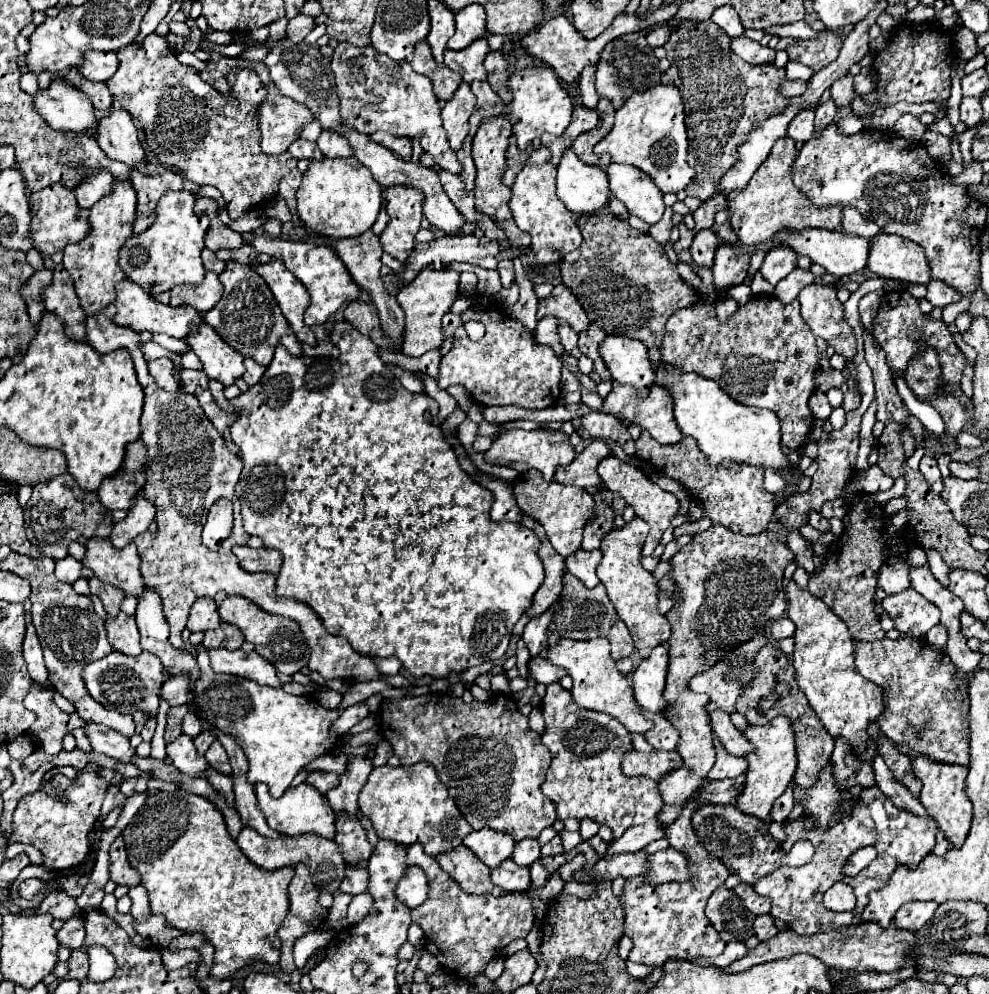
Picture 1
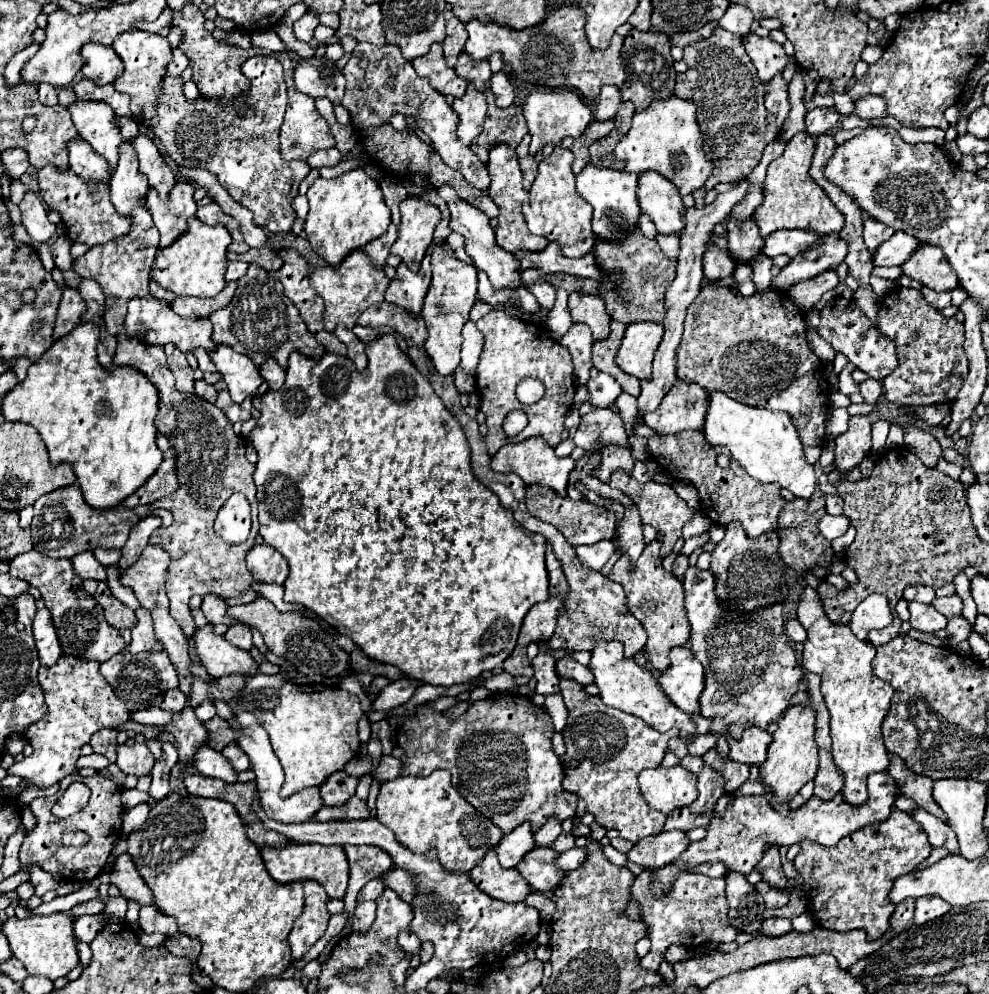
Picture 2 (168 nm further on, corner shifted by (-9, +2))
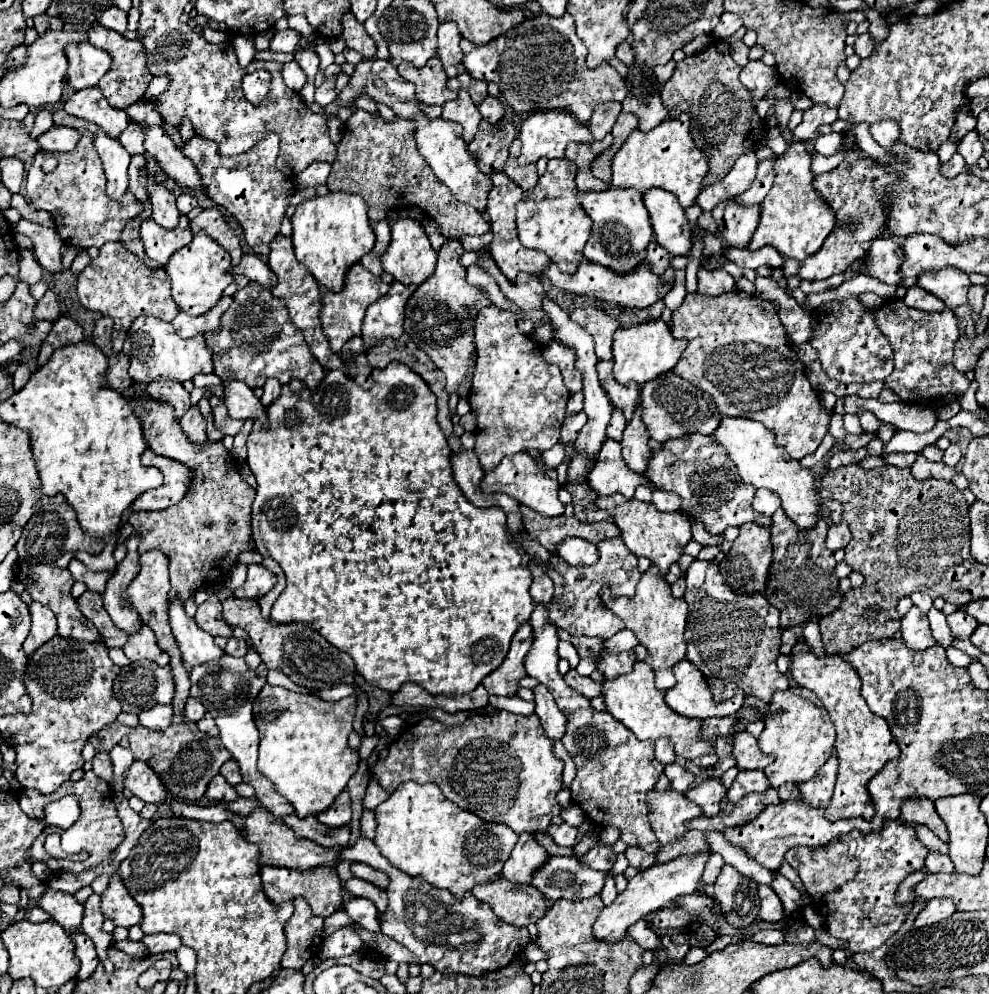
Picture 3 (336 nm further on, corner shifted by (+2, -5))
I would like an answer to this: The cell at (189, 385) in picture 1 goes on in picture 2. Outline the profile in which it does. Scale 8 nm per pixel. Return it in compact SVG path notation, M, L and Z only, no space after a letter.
M200 379L200 381L196 381L196 395L198 397L202 397L202 399L206 399L206 401L210 401L210 403L214 403L216 401L216 389L214 389L214 385L210 385L210 383L206 383L204 379Z

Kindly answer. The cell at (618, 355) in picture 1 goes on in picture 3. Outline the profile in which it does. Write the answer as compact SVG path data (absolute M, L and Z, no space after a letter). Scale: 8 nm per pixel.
M651 320L639 326L621 326L615 332L613 340L613 376L621 384L627 384L631 380L635 380L637 384L645 384L657 378L657 374L673 370L685 348L687 342L673 338L669 326L663 320Z

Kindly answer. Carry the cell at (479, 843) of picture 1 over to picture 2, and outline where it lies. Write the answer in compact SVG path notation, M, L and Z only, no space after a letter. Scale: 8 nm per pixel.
M518 825L510 833L504 833L498 845L494 847L498 861L502 867L516 867L516 863L530 851L534 849L534 835L530 831L530 825Z

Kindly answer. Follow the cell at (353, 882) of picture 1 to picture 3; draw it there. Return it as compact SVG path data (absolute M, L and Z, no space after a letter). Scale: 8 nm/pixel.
M351 898L347 904L345 904L345 912L355 920L359 922L363 928L371 930L371 932L381 932L379 928L379 912L375 908L375 904L371 900L365 900L365 898Z

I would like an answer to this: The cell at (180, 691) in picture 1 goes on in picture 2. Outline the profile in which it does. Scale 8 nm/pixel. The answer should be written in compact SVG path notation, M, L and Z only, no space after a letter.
M168 689L160 707L168 711L182 711L186 707L186 695L180 689Z

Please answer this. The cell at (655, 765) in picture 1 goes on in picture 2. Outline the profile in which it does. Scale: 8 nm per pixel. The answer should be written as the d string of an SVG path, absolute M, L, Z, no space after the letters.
M682 765L644 769L638 781L646 803L666 815L696 799L696 775Z

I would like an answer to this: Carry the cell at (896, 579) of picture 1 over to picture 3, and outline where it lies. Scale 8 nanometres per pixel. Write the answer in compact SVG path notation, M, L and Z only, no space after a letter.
M915 592L913 596L911 596L911 600L913 600L913 604L923 612L923 614L927 614L929 610L931 610L931 606L933 606L933 600L931 600L931 596L927 596L927 594L921 594L921 592Z

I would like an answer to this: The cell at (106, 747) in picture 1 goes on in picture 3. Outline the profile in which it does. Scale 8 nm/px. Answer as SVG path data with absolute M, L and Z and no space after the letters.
M133 762L133 766L127 772L125 786L133 792L133 796L143 800L145 804L161 806L167 800L167 792L161 784L161 778L153 774L153 770L147 764Z

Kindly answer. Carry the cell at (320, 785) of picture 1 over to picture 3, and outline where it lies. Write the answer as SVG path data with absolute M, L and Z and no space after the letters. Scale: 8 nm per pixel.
M341 792L341 796L337 796L337 800L333 802L333 808L329 808L329 812L317 814L317 820L321 820L321 824L325 824L329 828L341 828L341 826L349 824L351 822L349 792Z

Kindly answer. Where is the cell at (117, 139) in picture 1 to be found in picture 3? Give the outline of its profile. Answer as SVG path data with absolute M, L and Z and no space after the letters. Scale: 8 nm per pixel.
M149 176L143 178L147 192L149 192L149 200L151 200L151 208L153 208L153 220L163 226L163 228L177 228L179 224L179 216L181 212L175 206L175 194L165 190L161 184L155 184Z

